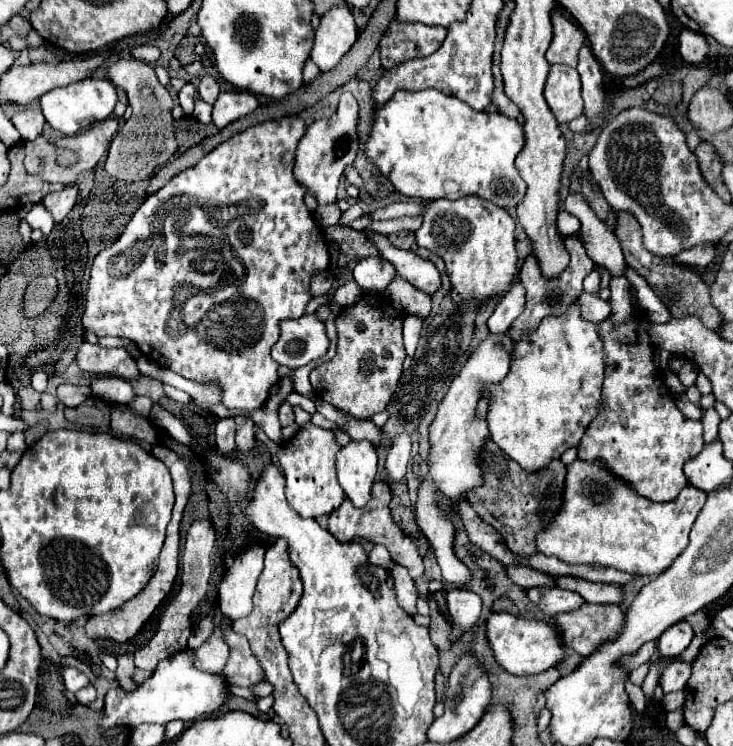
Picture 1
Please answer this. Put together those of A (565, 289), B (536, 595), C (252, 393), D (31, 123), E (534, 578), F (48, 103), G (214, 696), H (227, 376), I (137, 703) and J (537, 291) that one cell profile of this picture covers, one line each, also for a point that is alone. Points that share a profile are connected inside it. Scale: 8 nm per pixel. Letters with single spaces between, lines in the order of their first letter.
A J
B
C H
D
E
F
G I

